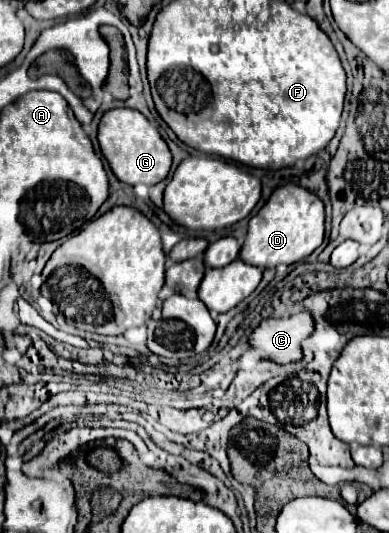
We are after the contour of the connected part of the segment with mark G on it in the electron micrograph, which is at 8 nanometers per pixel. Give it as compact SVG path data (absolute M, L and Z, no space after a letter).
M119 107L105 111L99 121L97 139L111 171L119 181L127 185L137 185L137 183L155 185L163 181L171 169L171 151L167 143L161 139L159 131L147 121L147 117L141 115L137 109Z

